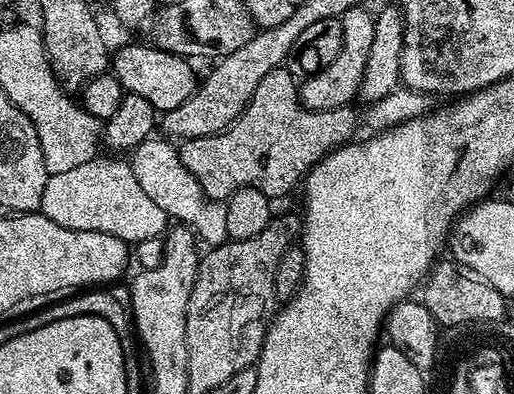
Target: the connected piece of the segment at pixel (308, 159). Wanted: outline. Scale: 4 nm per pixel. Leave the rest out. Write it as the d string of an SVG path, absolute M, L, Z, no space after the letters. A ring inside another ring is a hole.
M287 66L276 67L262 81L246 109L225 131L210 137L186 139L179 144L178 150L182 165L194 173L198 185L211 199L227 200L239 187L253 187L269 197L288 195L303 184L304 176L318 161L322 161L331 151L344 146L358 131L358 115L352 112L351 106L339 107L333 111L311 111L302 105L298 90L297 76L288 72Z

